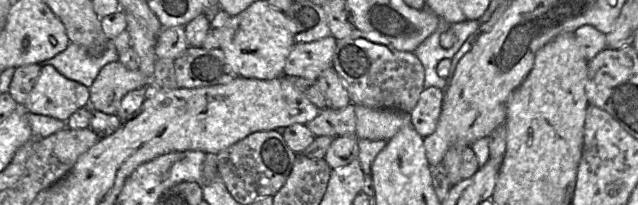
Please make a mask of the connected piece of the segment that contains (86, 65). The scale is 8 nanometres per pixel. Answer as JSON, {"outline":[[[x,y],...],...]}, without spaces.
{"outline":[[[109,40],[106,50],[100,56],[92,56],[84,47],[70,42],[63,52],[39,65],[52,65],[67,79],[90,88],[101,68],[114,61],[119,61],[119,53],[113,40]]]}

